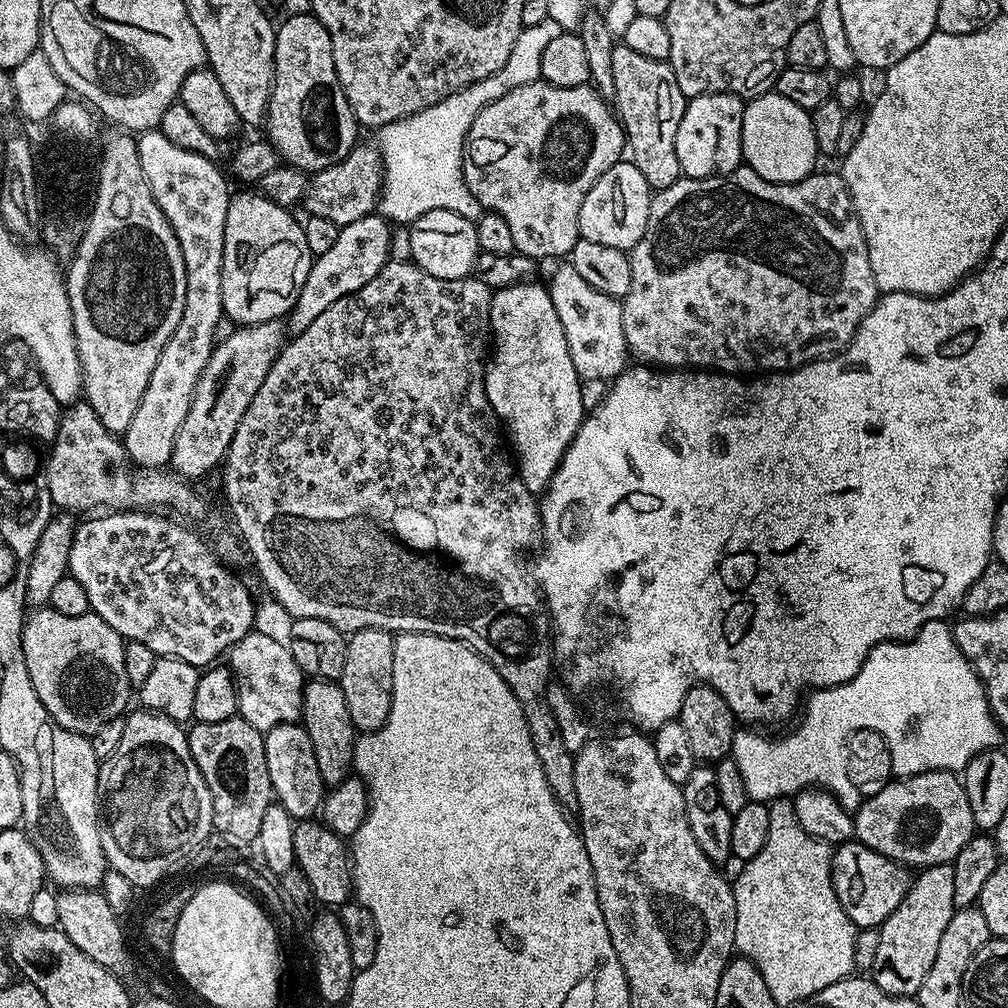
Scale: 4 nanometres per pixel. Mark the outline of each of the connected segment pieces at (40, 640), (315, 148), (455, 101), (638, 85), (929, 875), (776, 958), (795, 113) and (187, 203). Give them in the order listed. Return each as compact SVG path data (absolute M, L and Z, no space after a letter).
M45 606L35 609L25 619L22 650L26 654L26 670L30 674L30 682L34 682L34 690L38 690L38 698L42 698L42 706L46 706L58 726L91 738L98 730L102 730L102 726L106 726L106 722L119 720L129 711L130 685L126 678L125 643L124 637L116 633L114 626L107 624L91 610L86 614L78 614L78 618L70 618Z
M292 14L287 18L289 20L276 29L276 69L268 103L266 139L275 146L283 163L315 174L342 162L350 154L352 148L358 144L358 125L334 70L334 54L330 46L330 34L326 34L326 26L322 26L322 22L311 14Z
M550 19L543 20L538 26L521 28L514 50L510 58L506 58L506 66L502 66L502 70L434 102L421 112L379 129L378 149L384 164L379 215L396 226L410 226L422 218L422 214L430 214L430 210L450 210L473 222L480 219L482 209L478 198L470 194L464 181L464 143L468 140L470 126L476 115L490 106L490 102L502 98L502 94L510 94L510 90L518 90L518 86L533 84L540 79L542 54L546 45L558 38L561 30L558 22Z
M620 42L611 55L611 71L614 73L614 111L624 127L632 163L642 170L642 178L646 178L654 190L670 186L682 176L674 138L686 103L682 90L678 90L678 78L674 78L672 65L667 60L645 58Z
M951 863L929 864L911 881L906 898L879 926L878 955L870 978L886 994L915 997L922 982L934 965L941 937L949 925L952 913L957 910L954 902L954 870Z
M781 798L771 801L768 804L768 813L770 814L770 834L766 834L766 846L754 854L754 858L743 861L740 873L732 884L732 893L734 894L734 906L736 907L736 929L734 930L734 948L737 953L745 960L751 960L753 966L762 974L770 994L774 998L777 1006L794 1006L800 1000L805 1000L807 996L818 994L826 990L826 986L834 986L834 982L847 980L853 975L856 963L854 962L854 946L856 945L856 933L858 931L856 923L842 910L842 902L838 902L838 894L834 890L832 881L832 854L833 845L827 844L824 840L814 838L798 822L795 803L791 799Z
M775 90L753 96L744 105L742 118L743 163L771 184L802 182L817 171L818 149L814 138L812 114Z
M160 130L139 133L136 145L138 158L142 161L142 174L146 174L146 182L150 182L150 190L162 214L166 214L166 222L170 222L178 238L178 246L182 250L186 266L186 302L182 306L182 318L178 318L178 326L174 326L174 334L170 334L170 342L166 342L166 346L162 346L162 354L158 354L158 363L154 365L154 371L150 374L150 382L146 382L146 394L142 394L130 426L126 426L126 430L122 433L122 443L133 465L157 470L172 463L174 438L178 438L178 430L182 430L182 422L186 422L186 414L190 414L190 404L194 398L194 390L198 386L198 378L202 378L202 370L206 370L206 362L210 362L210 354L217 345L216 327L224 317L222 250L226 230L226 210L230 199L228 184L214 161L207 160L200 152L191 152L190 149L167 140L162 133Z

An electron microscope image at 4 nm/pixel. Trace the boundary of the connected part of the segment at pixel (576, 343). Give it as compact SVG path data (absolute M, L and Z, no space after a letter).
M571 262L561 264L564 265L552 276L550 291L554 302L554 310L558 310L558 318L564 327L566 346L570 346L570 358L574 362L574 370L580 376L581 381L586 381L590 378L608 381L608 372L619 376L626 367L624 356L627 357L629 355L628 343L622 330L623 303L617 297L607 296L598 290L594 290L594 286L590 286L590 282L583 280L578 274L578 270L574 270Z

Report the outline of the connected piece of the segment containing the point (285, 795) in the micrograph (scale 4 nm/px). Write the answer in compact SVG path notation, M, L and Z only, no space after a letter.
M299 723L276 725L264 733L264 749L273 797L292 815L293 821L315 817L321 811L326 785L322 774L318 774L318 762L314 759L314 745L310 743L310 734L306 734Z

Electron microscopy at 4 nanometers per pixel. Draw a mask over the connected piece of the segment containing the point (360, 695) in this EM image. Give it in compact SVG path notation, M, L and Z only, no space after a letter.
M364 628L360 632L351 633L347 637L346 666L342 666L339 678L340 689L346 698L346 710L350 710L350 718L354 722L357 733L376 732L390 714L392 705L392 687L394 686L394 636L381 628Z

